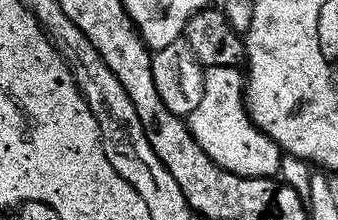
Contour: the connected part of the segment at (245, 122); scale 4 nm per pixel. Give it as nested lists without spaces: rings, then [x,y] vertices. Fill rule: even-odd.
[[[214,66],[205,72],[202,100],[186,119],[195,142],[210,159],[214,159],[214,163],[218,163],[218,167],[234,175],[275,178],[280,169],[279,176],[283,184],[294,187],[301,196],[306,197],[309,193],[311,166],[300,157],[282,155],[274,139],[270,139],[254,124],[244,104],[245,84],[245,74],[234,66]]]

